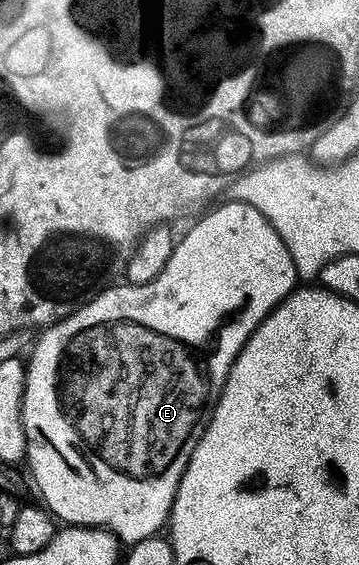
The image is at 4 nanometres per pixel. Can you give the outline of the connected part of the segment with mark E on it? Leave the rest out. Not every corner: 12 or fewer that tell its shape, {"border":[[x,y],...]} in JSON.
{"border":[[228,201],[147,284],[44,328],[21,416],[40,502],[166,526],[195,436],[298,286]]}

